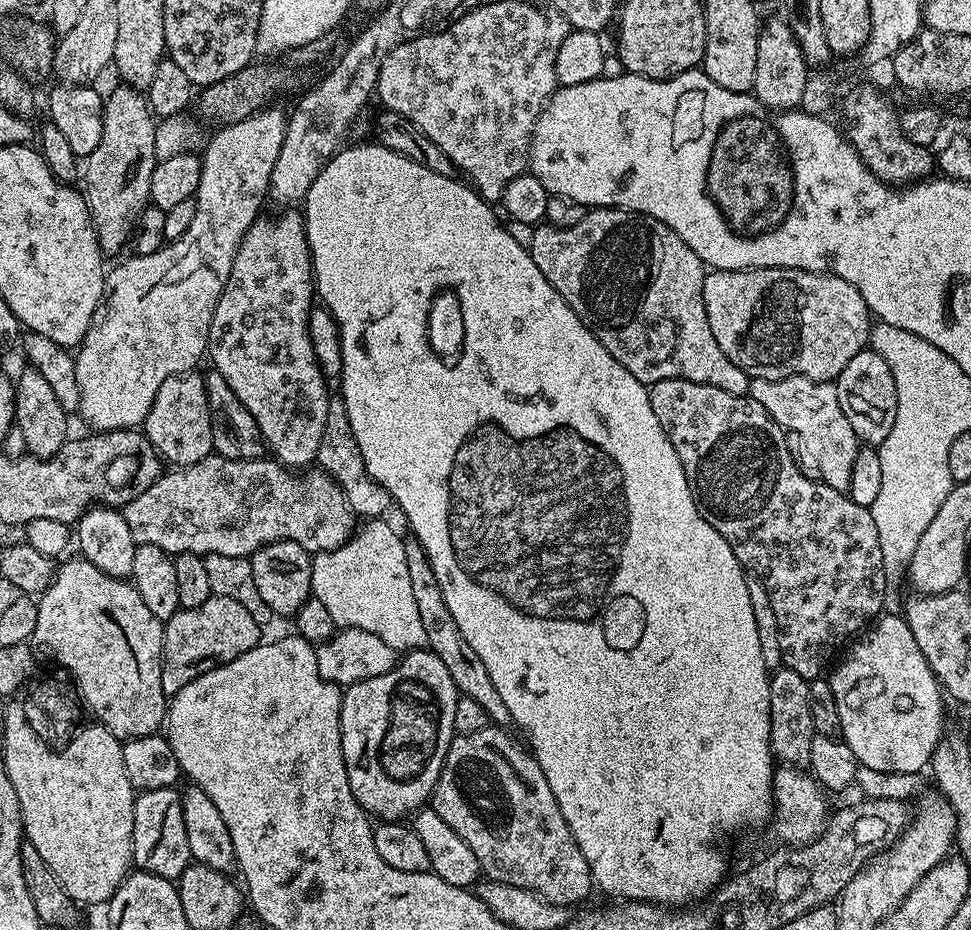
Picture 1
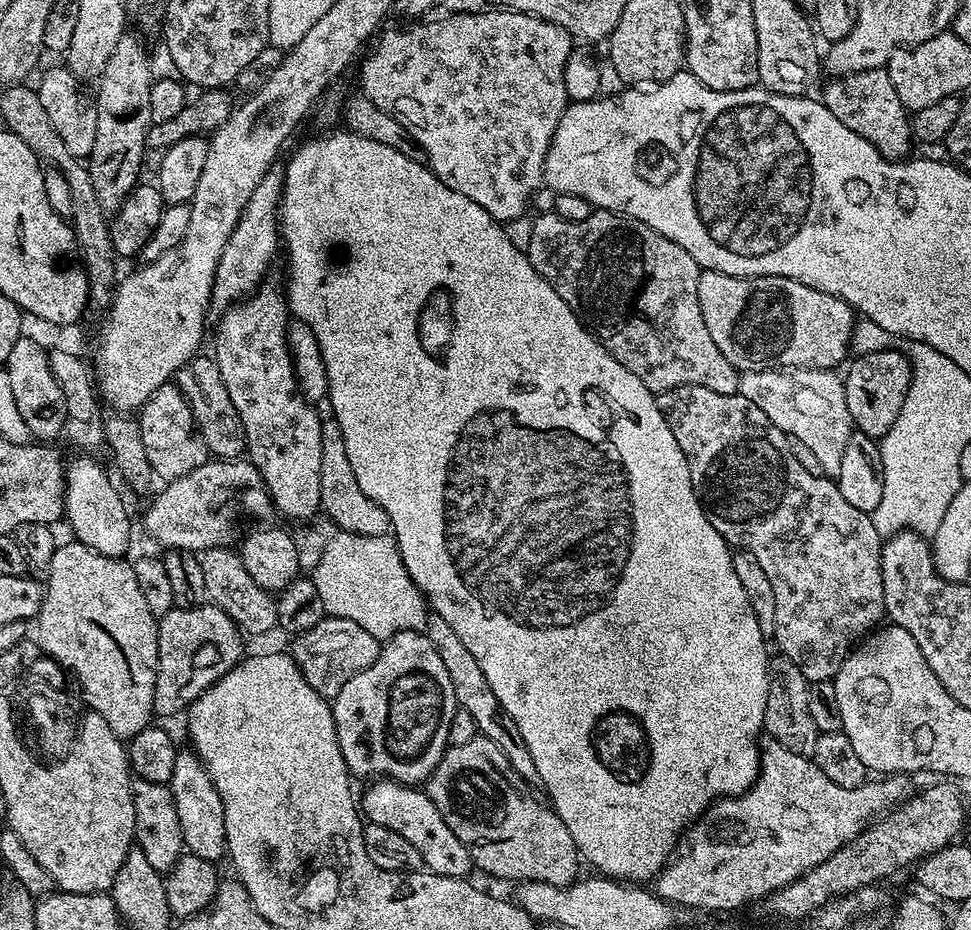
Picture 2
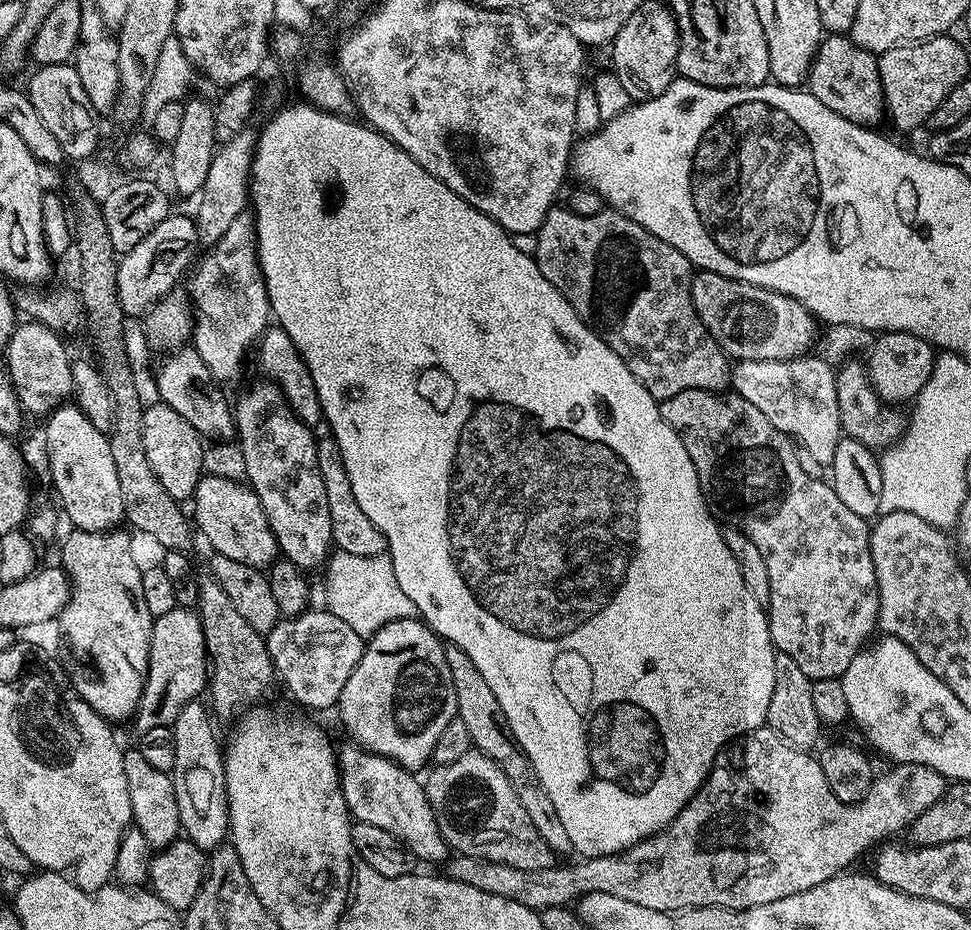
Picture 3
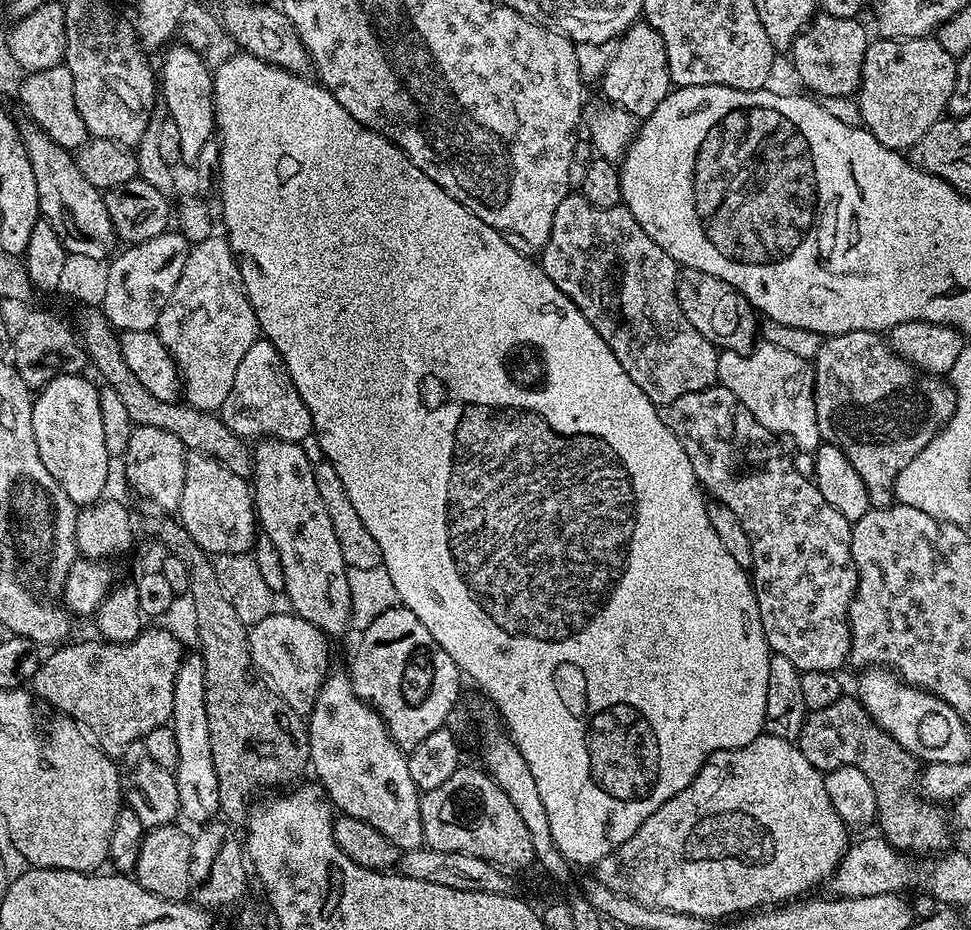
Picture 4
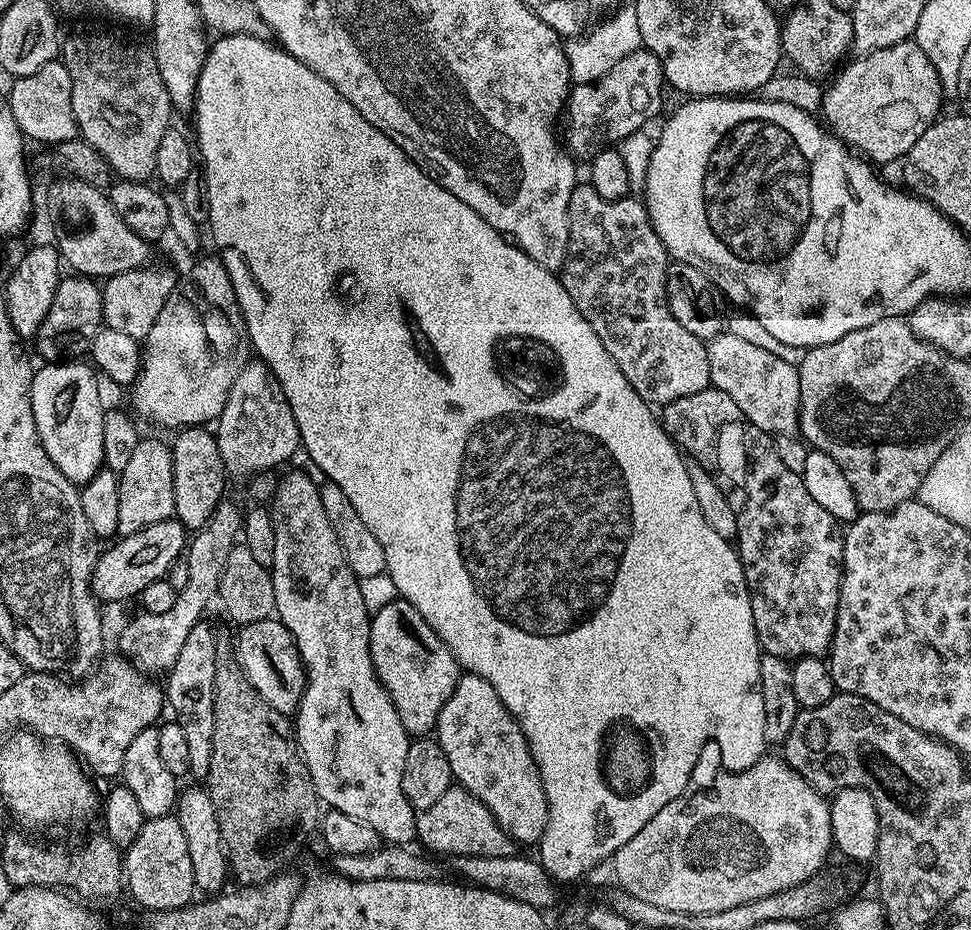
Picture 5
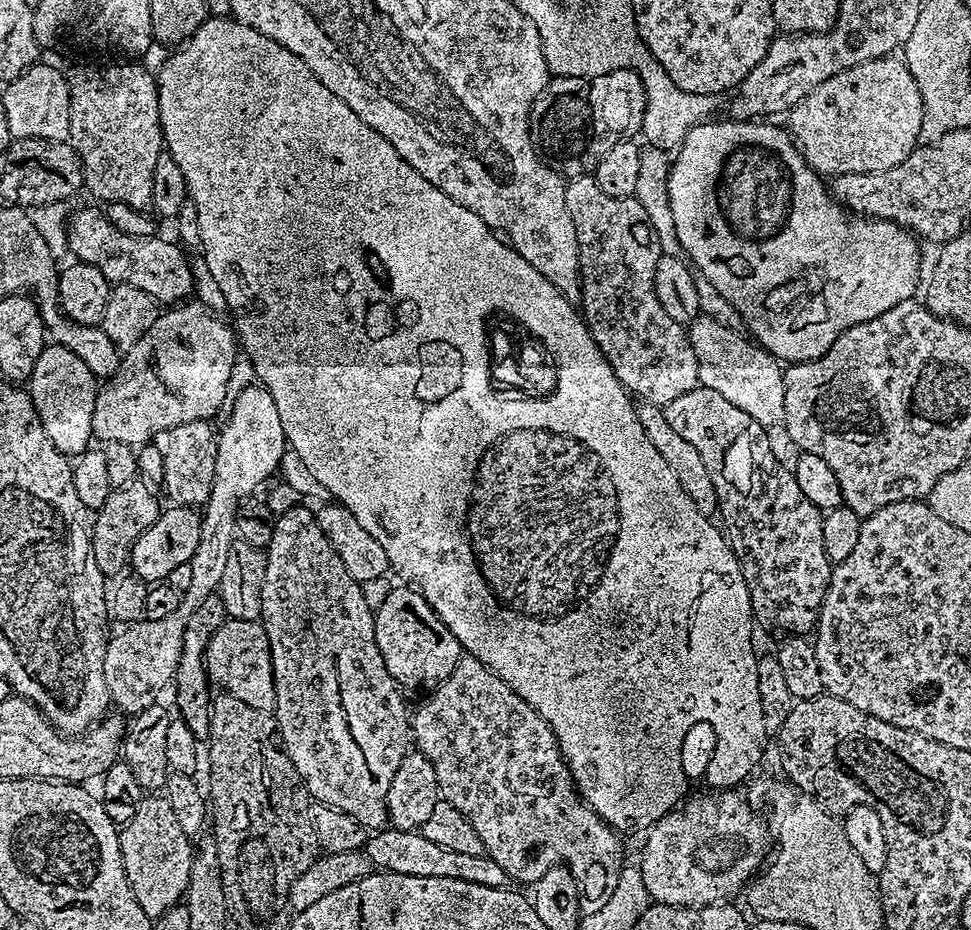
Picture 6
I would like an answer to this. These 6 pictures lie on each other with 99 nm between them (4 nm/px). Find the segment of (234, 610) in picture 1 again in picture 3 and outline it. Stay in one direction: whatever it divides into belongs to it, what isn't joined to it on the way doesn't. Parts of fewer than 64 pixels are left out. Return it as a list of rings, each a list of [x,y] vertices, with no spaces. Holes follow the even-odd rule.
[[[176,607],[170,614],[162,614],[152,621],[150,634],[150,650],[148,651],[148,673],[142,690],[142,698],[136,707],[134,725],[137,733],[154,730],[154,726],[170,726],[182,714],[182,706],[193,703],[201,691],[205,691],[210,679],[210,665],[208,663],[208,647],[206,638],[202,634],[202,622],[199,615],[191,608]]]

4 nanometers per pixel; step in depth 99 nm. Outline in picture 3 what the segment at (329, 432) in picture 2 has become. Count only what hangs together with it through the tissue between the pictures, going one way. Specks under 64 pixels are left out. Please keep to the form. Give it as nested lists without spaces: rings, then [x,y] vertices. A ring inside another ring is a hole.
[[[330,434],[321,435],[316,441],[318,454],[318,470],[322,474],[322,486],[326,486],[326,506],[330,506],[330,530],[333,545],[339,551],[348,554],[359,554],[362,558],[385,555],[388,539],[362,514],[362,506],[354,498],[354,490],[350,487],[350,478],[346,474],[346,466],[342,462],[342,454],[338,450],[338,442]]]

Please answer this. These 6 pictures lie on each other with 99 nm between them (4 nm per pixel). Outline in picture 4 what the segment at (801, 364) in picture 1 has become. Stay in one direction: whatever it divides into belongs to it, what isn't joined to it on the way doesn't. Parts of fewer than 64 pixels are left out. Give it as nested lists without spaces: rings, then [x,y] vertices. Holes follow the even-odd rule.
[[[681,267],[676,277],[676,297],[678,306],[682,306],[682,314],[686,314],[686,322],[690,322],[690,326],[694,326],[698,334],[702,334],[721,349],[746,352],[757,343],[756,309],[737,288],[714,278],[714,274]]]

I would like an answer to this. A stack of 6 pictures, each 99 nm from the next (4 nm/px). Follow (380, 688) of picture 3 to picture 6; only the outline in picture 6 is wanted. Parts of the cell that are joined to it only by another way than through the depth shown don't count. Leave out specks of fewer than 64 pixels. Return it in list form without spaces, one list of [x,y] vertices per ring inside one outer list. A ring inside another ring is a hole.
[[[393,586],[390,594],[386,594],[386,602],[382,602],[382,606],[375,609],[374,615],[374,634],[378,650],[382,654],[382,662],[386,662],[386,670],[390,670],[401,689],[409,693],[420,692],[423,688],[435,690],[446,678],[450,678],[462,655],[460,643],[458,638],[454,638],[454,634],[450,634],[446,622],[442,622],[442,618],[434,614],[430,602],[426,602],[426,598],[422,598],[420,592],[411,586]]]

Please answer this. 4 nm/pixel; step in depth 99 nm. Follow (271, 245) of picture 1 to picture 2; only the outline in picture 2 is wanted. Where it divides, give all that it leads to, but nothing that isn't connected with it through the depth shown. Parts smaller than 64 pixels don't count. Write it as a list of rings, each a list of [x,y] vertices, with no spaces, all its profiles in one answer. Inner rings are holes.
[[[268,287],[257,288],[251,296],[233,304],[219,317],[214,359],[220,380],[226,386],[226,394],[230,394],[230,402],[234,402],[234,410],[238,410],[242,418],[242,426],[246,426],[247,459],[262,474],[273,509],[292,520],[308,520],[315,512],[321,511],[322,416],[300,393],[300,384],[296,381],[296,368],[292,365],[292,352],[288,349],[290,313],[285,293]]]

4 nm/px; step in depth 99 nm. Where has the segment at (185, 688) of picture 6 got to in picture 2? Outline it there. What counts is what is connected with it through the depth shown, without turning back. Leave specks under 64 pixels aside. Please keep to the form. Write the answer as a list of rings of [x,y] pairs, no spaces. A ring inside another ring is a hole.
[[[177,751],[170,787],[174,798],[174,810],[178,810],[178,822],[182,826],[185,849],[203,860],[223,861],[228,850],[228,839],[222,798],[218,798],[218,790],[195,752]]]

